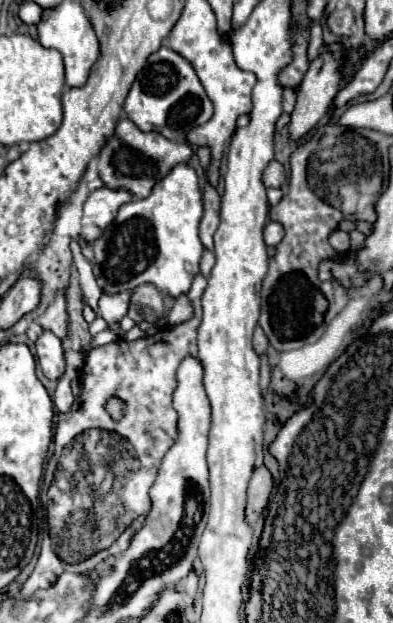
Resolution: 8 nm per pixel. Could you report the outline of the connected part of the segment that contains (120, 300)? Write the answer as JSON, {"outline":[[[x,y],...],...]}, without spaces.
{"outline":[[[120,292],[120,294],[102,294],[100,304],[98,304],[98,314],[106,320],[108,328],[122,336],[120,330],[120,320],[126,316],[128,310],[128,300],[130,292]]]}

